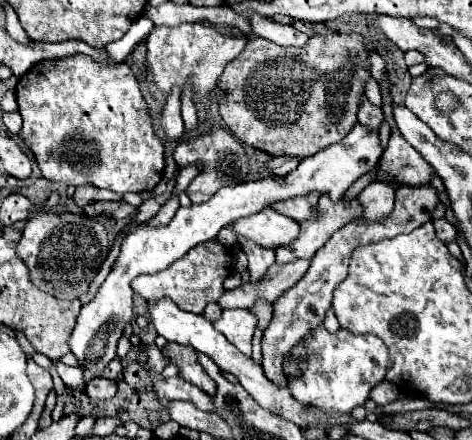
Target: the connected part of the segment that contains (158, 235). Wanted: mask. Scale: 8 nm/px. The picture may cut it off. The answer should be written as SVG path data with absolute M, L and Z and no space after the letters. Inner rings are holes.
M355 123L355 127L335 145L303 159L295 171L291 171L285 177L265 177L257 181L239 183L235 187L223 187L219 189L207 203L191 205L191 207L179 207L171 223L165 227L147 227L139 225L133 229L121 245L119 259L115 267L111 269L109 277L99 287L97 295L81 307L81 313L77 317L77 325L69 339L71 353L79 359L81 369L89 369L93 377L103 377L103 371L107 363L115 357L117 341L123 335L125 323L133 315L133 289L131 281L137 275L143 273L157 273L161 269L167 269L177 259L181 259L189 249L193 249L199 243L205 243L209 239L215 239L221 227L235 223L237 219L249 217L257 211L263 211L265 207L271 207L277 201L293 199L293 197L305 197L313 191L319 195L329 195L331 199L341 199L341 195L365 173L369 173L379 157L383 153L379 131L369 129L361 123Z

